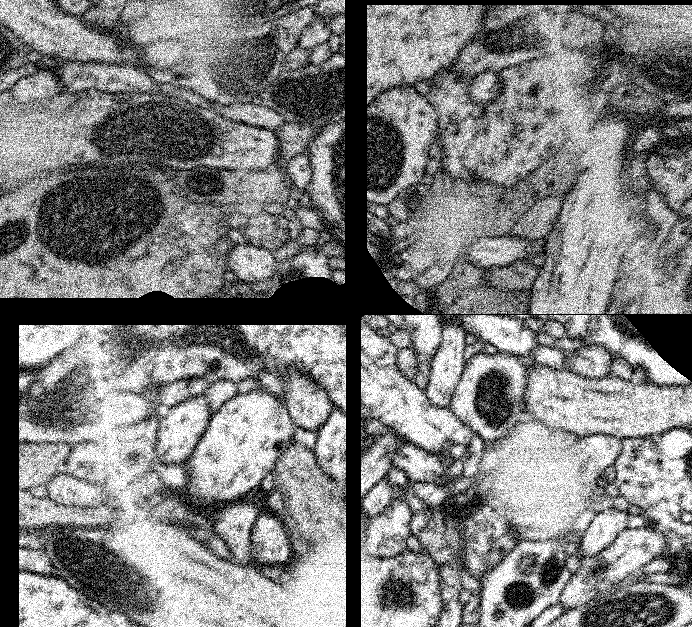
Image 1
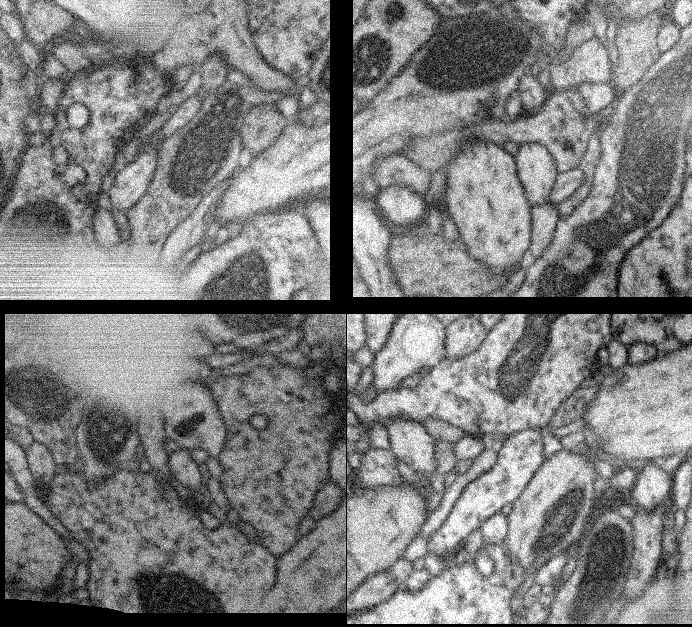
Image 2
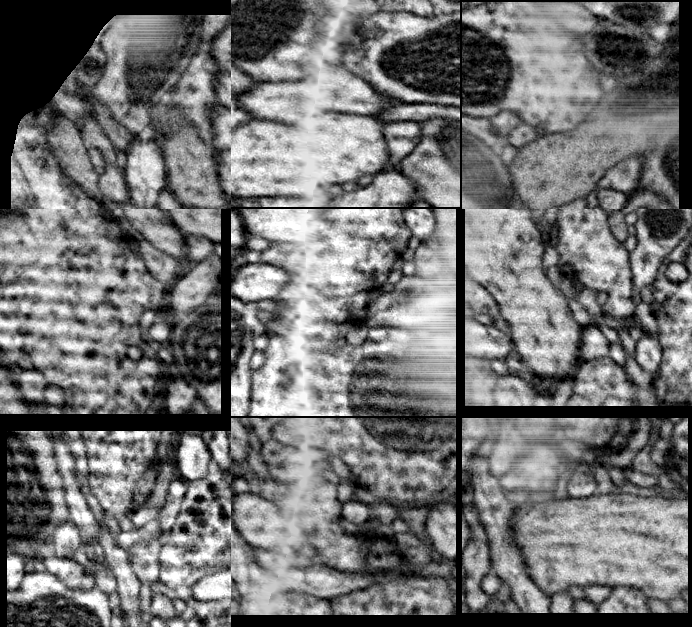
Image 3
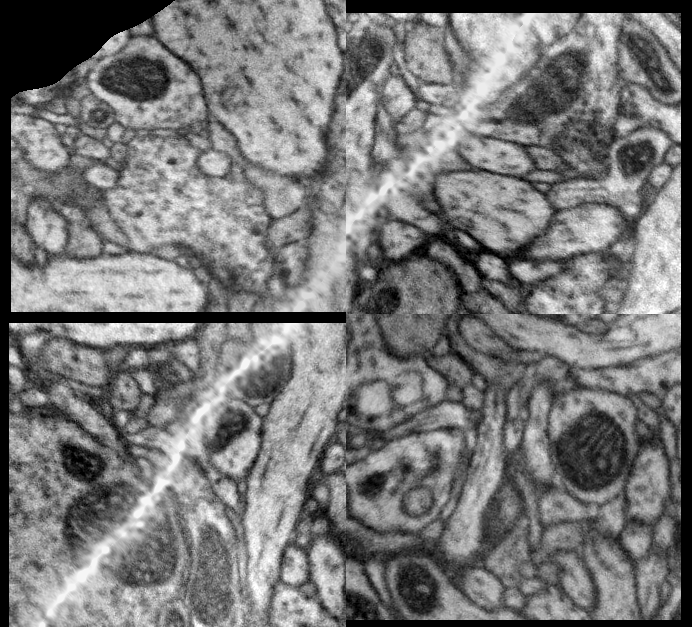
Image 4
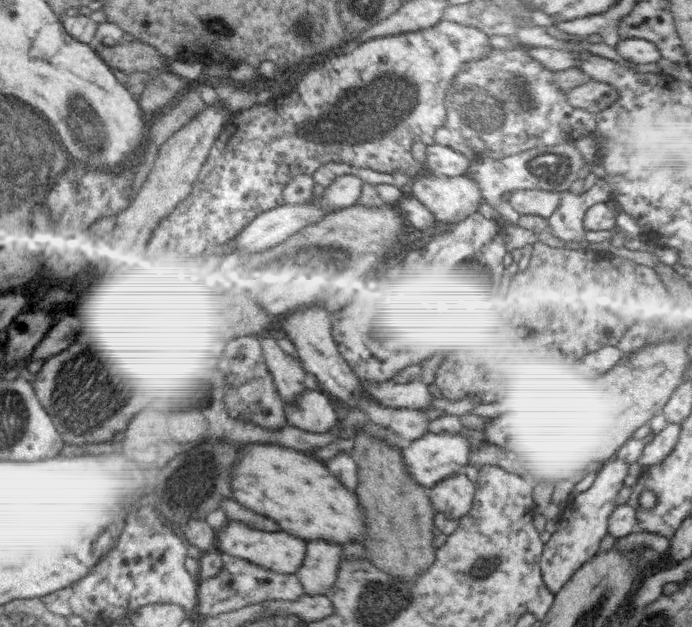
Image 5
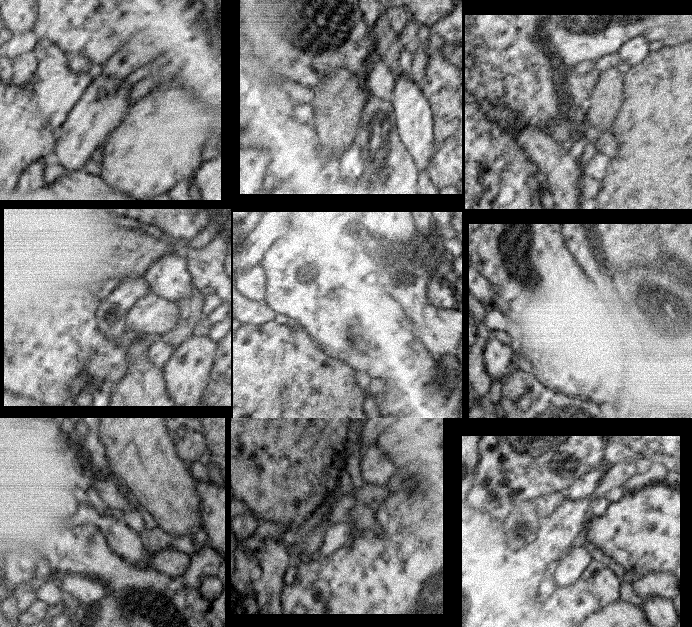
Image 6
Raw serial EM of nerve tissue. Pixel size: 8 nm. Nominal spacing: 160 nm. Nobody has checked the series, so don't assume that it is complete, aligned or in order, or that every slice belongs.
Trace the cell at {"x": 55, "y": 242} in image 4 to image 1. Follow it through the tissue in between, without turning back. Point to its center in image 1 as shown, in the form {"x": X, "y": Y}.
{"x": 491, "y": 252}

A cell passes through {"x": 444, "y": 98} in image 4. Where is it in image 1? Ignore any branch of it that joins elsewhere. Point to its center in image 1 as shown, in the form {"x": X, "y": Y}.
{"x": 88, "y": 462}

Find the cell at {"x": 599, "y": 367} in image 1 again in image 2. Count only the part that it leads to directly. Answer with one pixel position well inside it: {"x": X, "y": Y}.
{"x": 373, "y": 592}

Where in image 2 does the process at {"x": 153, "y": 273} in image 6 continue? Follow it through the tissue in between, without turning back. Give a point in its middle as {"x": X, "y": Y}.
{"x": 416, "y": 342}

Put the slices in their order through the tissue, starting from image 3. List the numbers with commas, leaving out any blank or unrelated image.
3, 6, 5, 2, 1, 4

